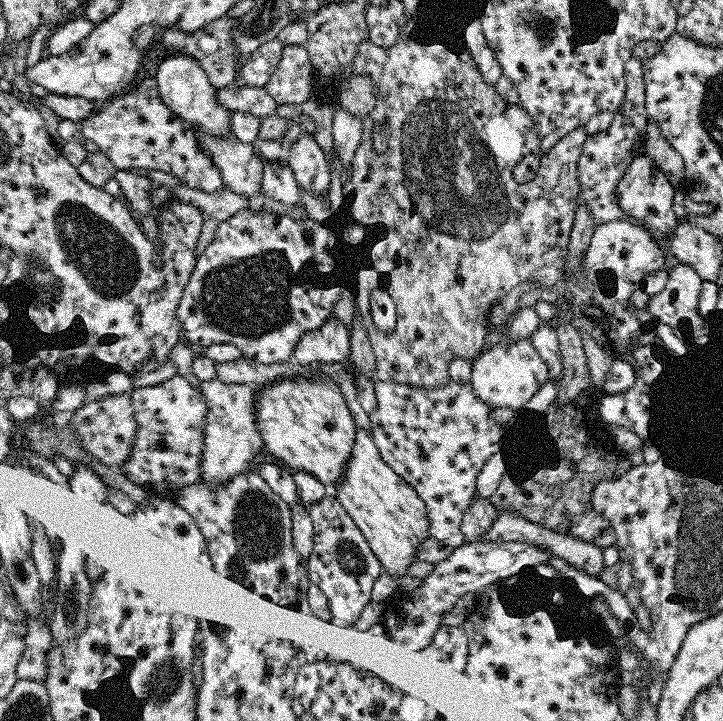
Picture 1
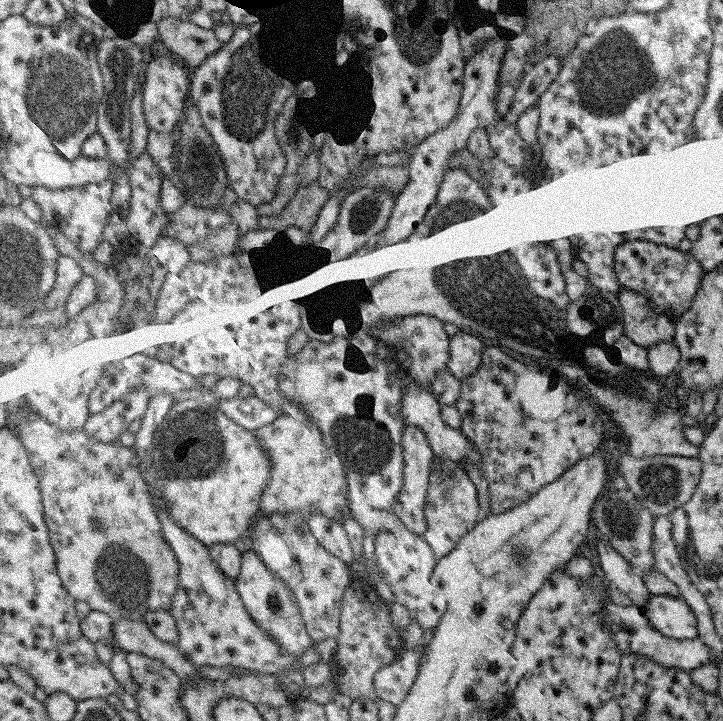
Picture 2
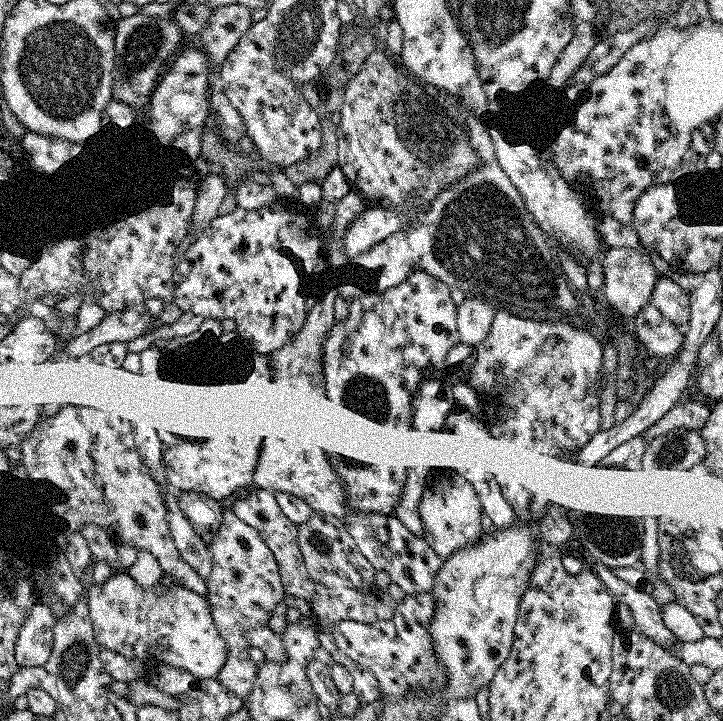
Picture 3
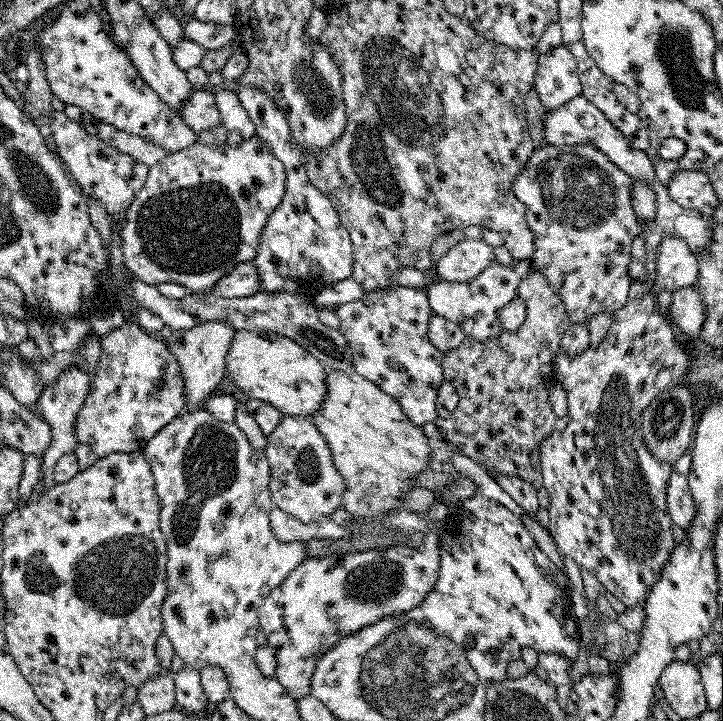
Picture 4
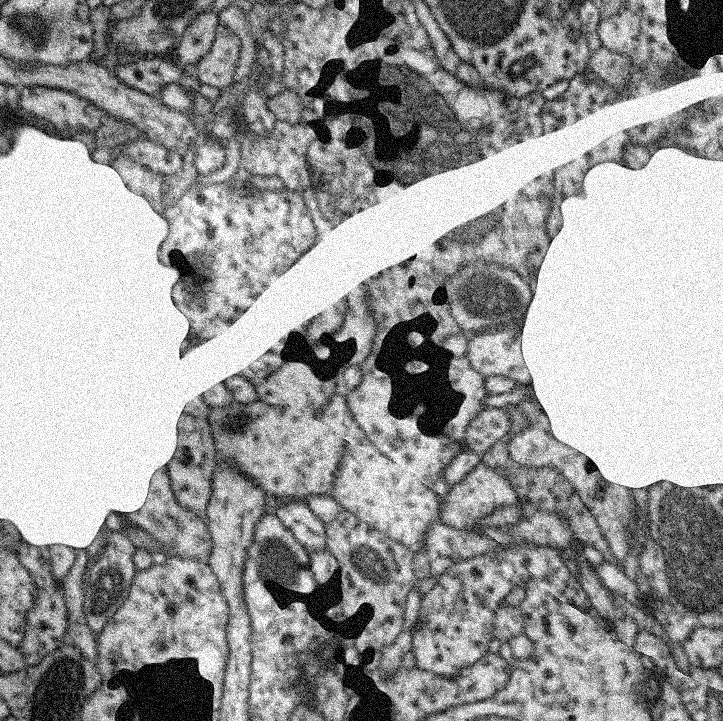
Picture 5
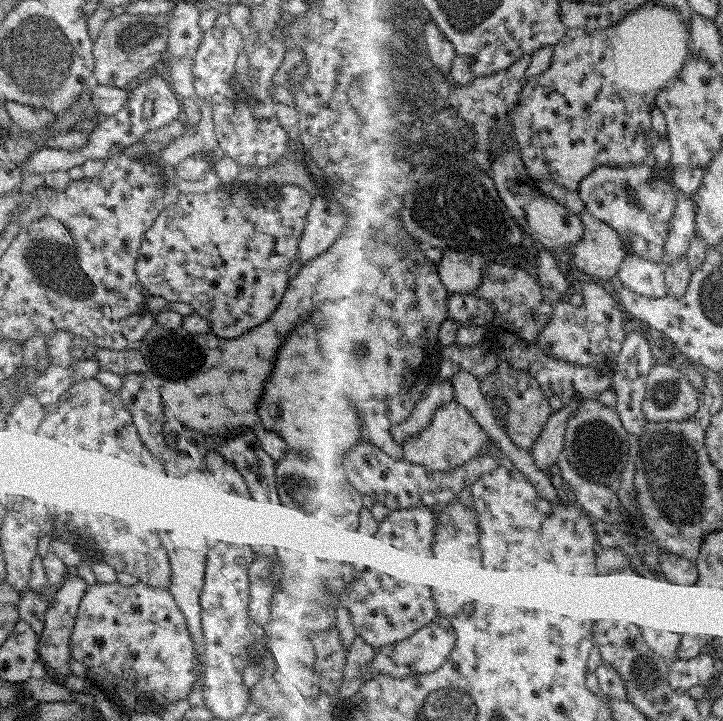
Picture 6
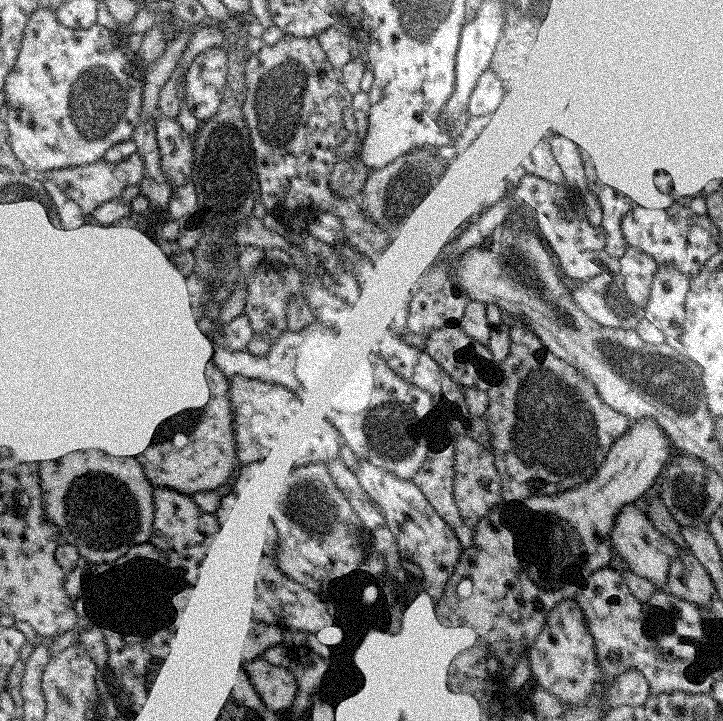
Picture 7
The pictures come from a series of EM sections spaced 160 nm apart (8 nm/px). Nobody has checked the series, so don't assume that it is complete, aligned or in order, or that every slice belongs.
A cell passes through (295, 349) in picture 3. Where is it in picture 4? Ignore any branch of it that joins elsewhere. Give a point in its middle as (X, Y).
(378, 444)

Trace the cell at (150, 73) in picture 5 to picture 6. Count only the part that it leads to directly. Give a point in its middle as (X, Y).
(108, 100)

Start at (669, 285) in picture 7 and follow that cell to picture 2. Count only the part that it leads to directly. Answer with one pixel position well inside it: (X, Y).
(663, 356)

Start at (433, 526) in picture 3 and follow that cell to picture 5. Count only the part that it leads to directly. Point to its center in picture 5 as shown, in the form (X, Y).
(483, 491)

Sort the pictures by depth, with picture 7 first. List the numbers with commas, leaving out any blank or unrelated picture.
7, 2, 3, 6, 5, 1, 4

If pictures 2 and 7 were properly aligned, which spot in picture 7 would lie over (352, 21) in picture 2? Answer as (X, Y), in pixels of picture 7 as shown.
(357, 6)

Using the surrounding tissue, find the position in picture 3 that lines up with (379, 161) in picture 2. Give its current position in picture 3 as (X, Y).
(400, 141)

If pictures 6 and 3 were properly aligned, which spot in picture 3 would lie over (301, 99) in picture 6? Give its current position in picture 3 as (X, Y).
(334, 101)

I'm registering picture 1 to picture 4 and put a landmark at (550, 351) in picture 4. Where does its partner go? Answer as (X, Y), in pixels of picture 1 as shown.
(605, 405)

